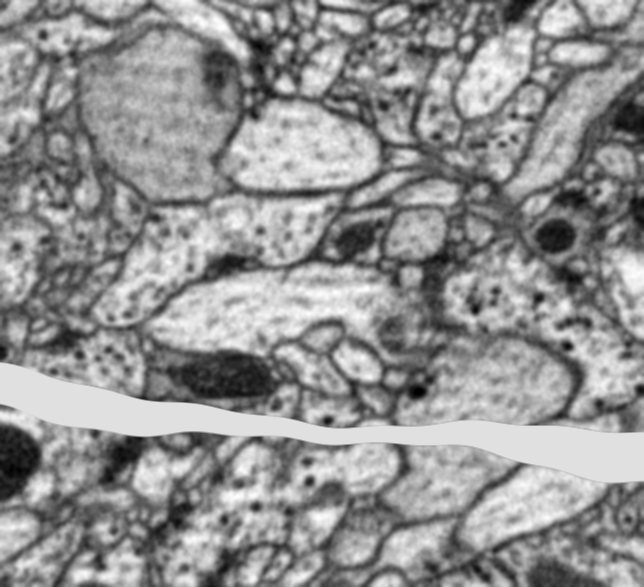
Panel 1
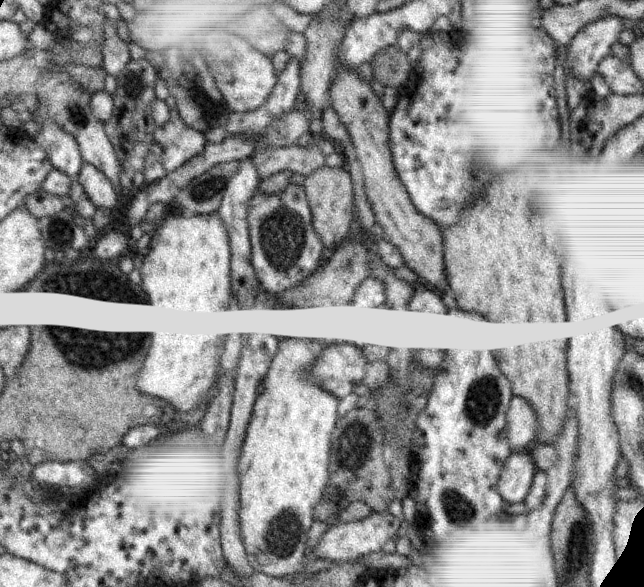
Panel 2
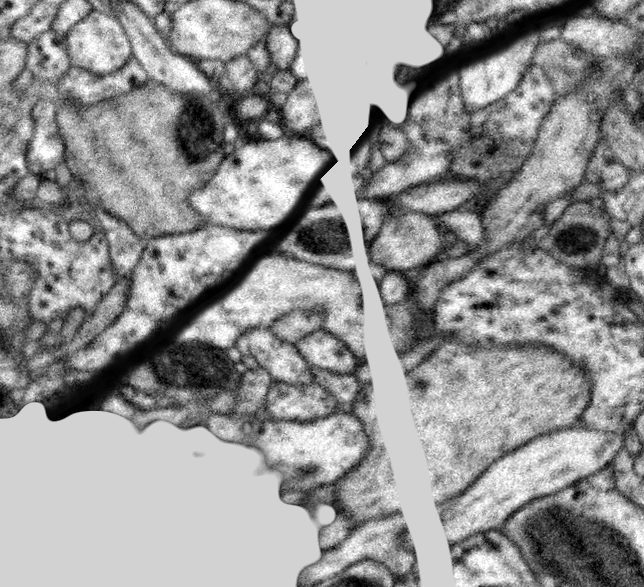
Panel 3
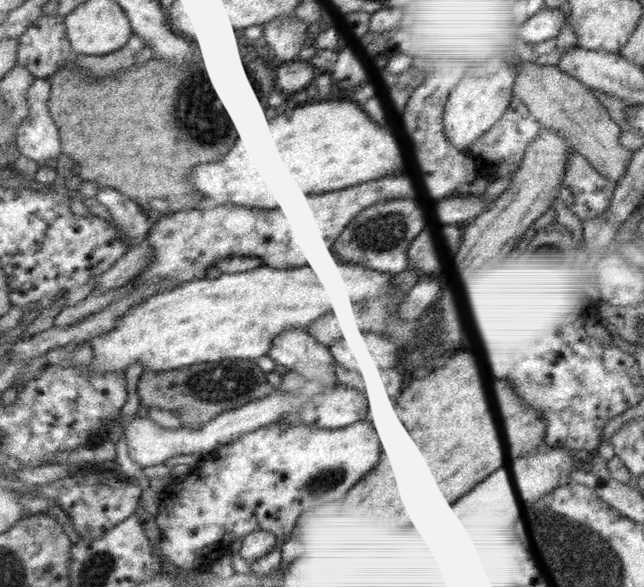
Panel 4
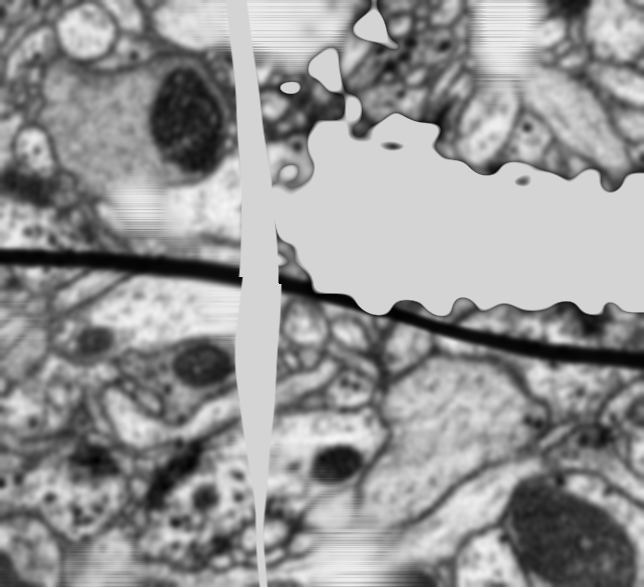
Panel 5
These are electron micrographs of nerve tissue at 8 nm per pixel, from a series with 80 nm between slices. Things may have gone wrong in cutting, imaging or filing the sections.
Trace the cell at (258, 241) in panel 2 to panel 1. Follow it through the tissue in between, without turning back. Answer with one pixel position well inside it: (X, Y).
(357, 234)

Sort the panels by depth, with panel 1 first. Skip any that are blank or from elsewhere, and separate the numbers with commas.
1, 3, 4, 5, 2

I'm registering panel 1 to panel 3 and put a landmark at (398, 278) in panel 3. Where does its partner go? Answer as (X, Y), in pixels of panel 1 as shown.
(406, 275)

